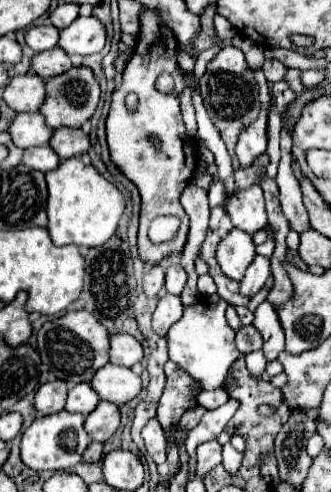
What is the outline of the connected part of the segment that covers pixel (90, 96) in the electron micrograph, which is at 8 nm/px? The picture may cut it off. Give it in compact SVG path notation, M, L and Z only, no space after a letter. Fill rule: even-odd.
M79 66L47 80L47 98L39 112L45 116L49 128L61 128L61 126L81 128L93 116L97 102L99 102L99 82L87 66Z

